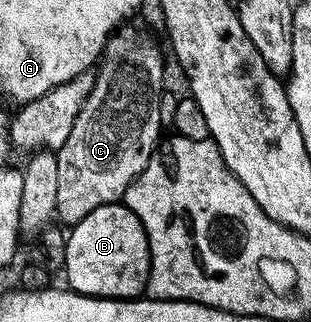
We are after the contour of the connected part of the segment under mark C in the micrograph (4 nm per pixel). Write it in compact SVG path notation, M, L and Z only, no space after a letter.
M124 24L107 39L107 45L104 46L101 55L102 61L98 63L97 73L95 74L95 83L89 92L89 96L85 100L85 104L79 109L79 115L75 117L73 128L69 132L69 140L65 140L65 144L57 152L59 159L57 160L57 208L55 213L60 223L74 224L85 220L85 216L89 216L89 212L93 212L93 208L101 208L110 202L120 201L123 193L129 188L129 184L134 178L140 174L145 168L145 164L151 159L151 154L161 141L161 133L159 134L159 125L165 122L165 110L159 107L159 97L163 94L163 54L159 51L159 46L146 34L143 30L138 30L132 24Z

